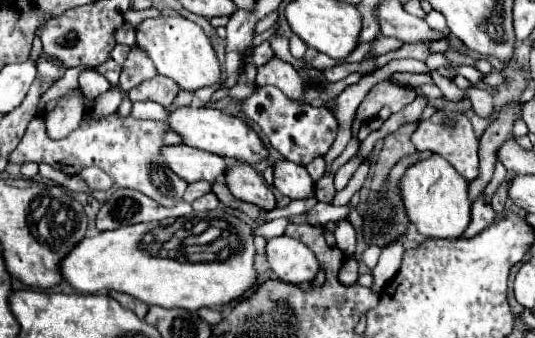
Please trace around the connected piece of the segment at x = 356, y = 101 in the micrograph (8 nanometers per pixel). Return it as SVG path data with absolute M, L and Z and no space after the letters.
M391 60L383 68L371 72L371 74L365 74L359 84L345 88L339 94L339 98L335 100L335 104L327 106L335 114L335 118L339 120L337 140L335 140L333 148L329 150L329 154L325 156L325 160L327 160L327 172L331 168L331 162L345 150L347 142L351 140L351 124L353 124L355 112L357 112L359 104L363 102L363 98L369 94L369 90L375 84L379 84L383 80L389 80L395 72L427 72L427 66L421 60Z

